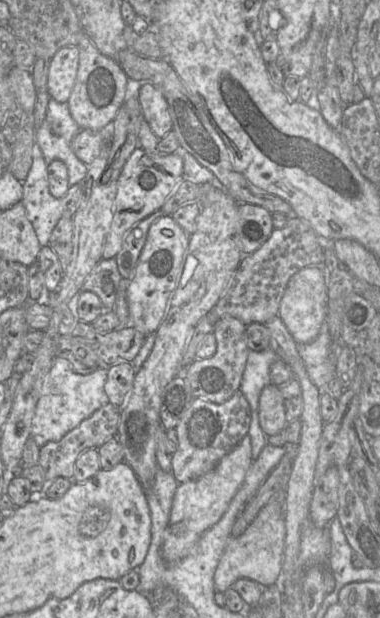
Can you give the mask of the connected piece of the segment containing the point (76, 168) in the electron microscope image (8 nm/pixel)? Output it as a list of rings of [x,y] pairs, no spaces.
[[[50,98],[45,120],[35,132],[35,142],[39,145],[44,160],[48,165],[54,160],[64,162],[68,170],[68,182],[70,186],[80,184],[88,171],[88,165],[80,161],[71,150],[71,141],[80,131],[81,128],[70,114],[68,103],[59,103]]]

